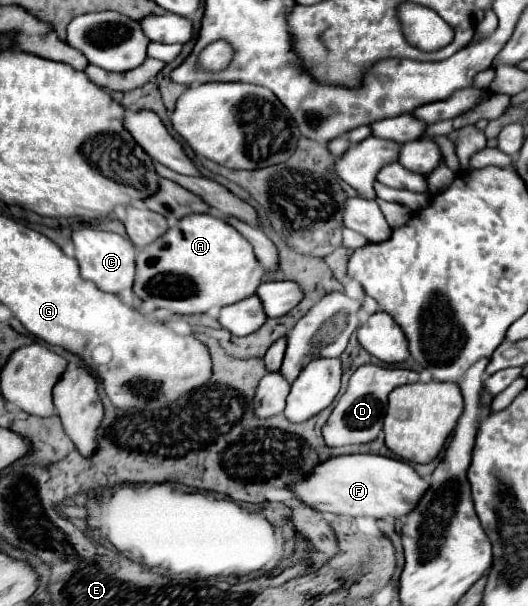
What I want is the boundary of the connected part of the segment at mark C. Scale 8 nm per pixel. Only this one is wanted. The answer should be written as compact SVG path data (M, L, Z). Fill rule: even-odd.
M78 229L72 233L72 241L76 247L76 261L80 267L80 275L86 281L92 281L98 289L106 293L120 293L134 285L134 255L136 249L130 245L128 237L118 233L98 231L98 229Z

